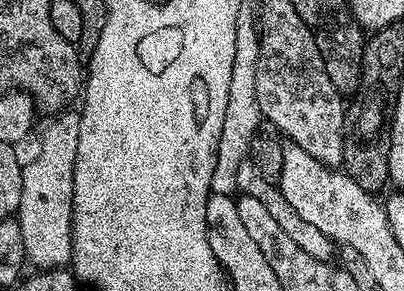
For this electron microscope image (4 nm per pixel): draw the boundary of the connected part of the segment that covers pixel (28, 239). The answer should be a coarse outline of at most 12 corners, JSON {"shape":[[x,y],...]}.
{"shape":[[64,110],[23,164],[17,219],[39,270],[71,263],[81,118]]}

